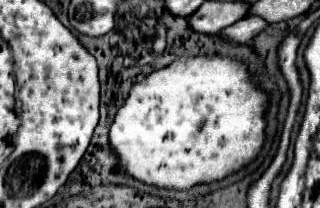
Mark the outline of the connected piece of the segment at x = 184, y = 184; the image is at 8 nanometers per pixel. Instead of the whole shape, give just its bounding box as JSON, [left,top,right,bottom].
[110,57,268,189]

